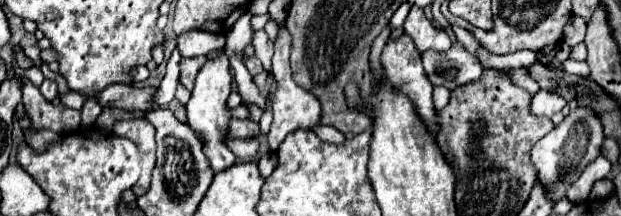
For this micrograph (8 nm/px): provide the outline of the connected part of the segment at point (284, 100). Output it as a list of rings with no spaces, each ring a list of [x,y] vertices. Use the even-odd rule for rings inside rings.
[[[280,28],[278,36],[274,40],[274,58],[272,58],[272,74],[276,78],[276,92],[270,98],[272,110],[274,110],[274,122],[272,122],[272,128],[268,134],[268,144],[270,144],[272,152],[282,144],[282,140],[286,138],[288,132],[310,130],[316,124],[320,124],[320,102],[316,102],[316,98],[312,98],[312,94],[308,94],[306,90],[300,90],[300,86],[296,86],[296,82],[292,80],[292,70],[288,64],[290,42],[292,42],[292,36],[290,36],[288,28]]]

